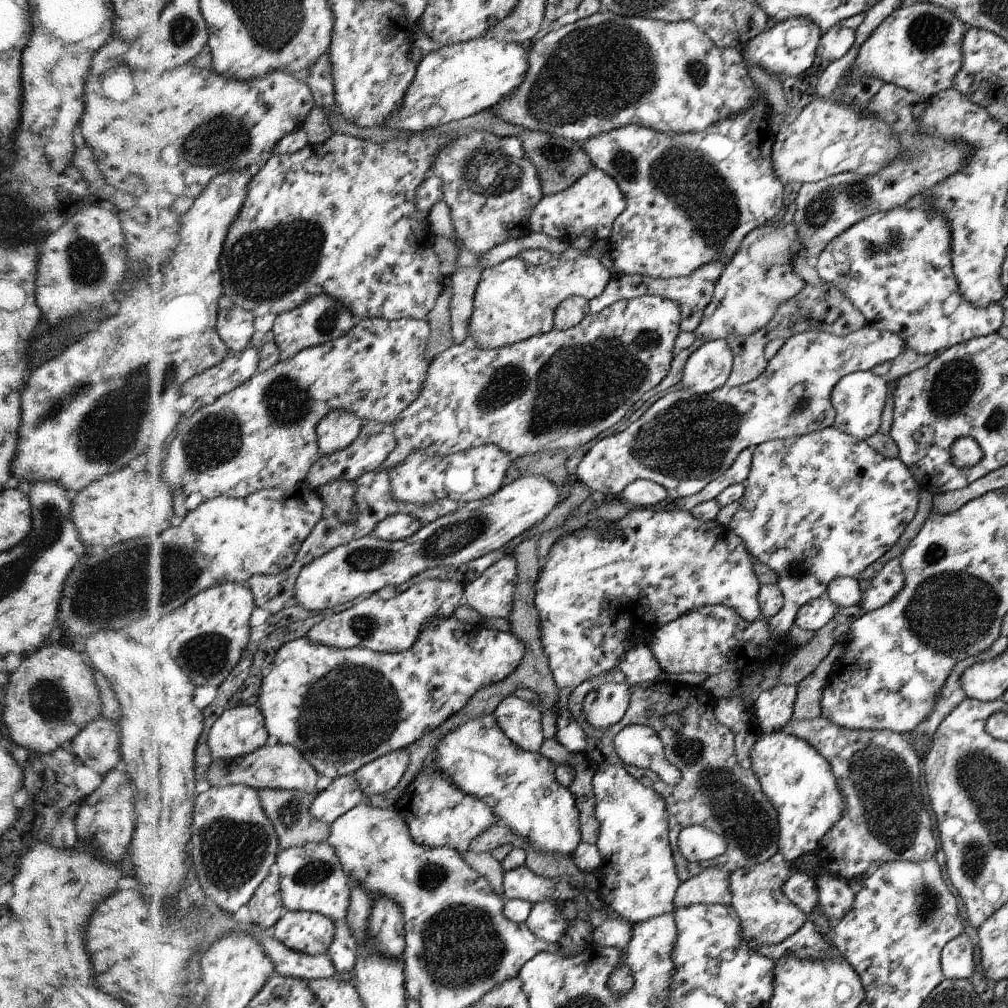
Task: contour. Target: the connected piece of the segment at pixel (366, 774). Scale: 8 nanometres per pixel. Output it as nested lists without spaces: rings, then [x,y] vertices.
[[[407,749],[394,751],[371,762],[354,774],[360,781],[367,799],[374,795],[388,793],[398,786],[410,762],[408,754]]]

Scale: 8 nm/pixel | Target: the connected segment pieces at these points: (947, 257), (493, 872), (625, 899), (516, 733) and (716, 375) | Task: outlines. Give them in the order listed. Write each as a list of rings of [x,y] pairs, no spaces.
[[[895,208],[866,217],[846,229],[840,237],[830,241],[812,264],[822,281],[837,286],[862,311],[868,325],[882,331],[899,334],[906,349],[921,355],[943,352],[971,338],[996,333],[1005,320],[1001,301],[976,308],[962,296],[953,270],[952,234],[950,224],[931,208]]]
[[[460,852],[462,859],[477,871],[490,884],[493,892],[499,898],[506,901],[503,887],[503,876],[505,871],[501,863],[488,852]]]
[[[609,765],[593,773],[595,792],[595,817],[599,822],[598,850],[601,851],[601,864],[597,869],[599,886],[596,894],[603,904],[627,918],[634,925],[672,913],[675,909],[677,890],[682,886],[674,854],[668,841],[668,812],[664,796],[652,787],[634,778],[627,767]]]
[[[515,696],[506,697],[498,704],[493,715],[510,740],[525,751],[539,753],[544,738],[540,724],[541,710],[536,704]]]
[[[726,339],[706,341],[686,361],[679,386],[698,394],[713,393],[729,380],[734,356]]]

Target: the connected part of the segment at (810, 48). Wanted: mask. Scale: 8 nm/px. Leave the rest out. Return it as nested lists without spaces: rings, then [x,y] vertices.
[[[804,17],[789,18],[754,37],[741,52],[745,60],[763,68],[766,73],[774,73],[781,79],[786,76],[795,77],[806,72],[814,62],[822,35],[821,28],[813,20]]]

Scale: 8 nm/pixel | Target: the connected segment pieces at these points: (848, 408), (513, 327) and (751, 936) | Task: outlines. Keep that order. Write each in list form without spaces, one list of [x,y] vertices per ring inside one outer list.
[[[874,370],[856,371],[842,377],[832,390],[832,405],[837,410],[834,426],[859,439],[867,439],[878,433],[880,416],[888,396],[886,381],[885,376],[879,375]]]
[[[581,255],[573,260],[552,256],[546,264],[538,266],[518,257],[502,261],[481,274],[469,320],[468,343],[495,349],[549,333],[555,329],[556,312],[562,301],[576,295],[591,301],[604,292],[610,280],[610,272],[594,255]]]
[[[777,857],[761,865],[731,872],[732,907],[741,919],[741,937],[749,949],[757,952],[760,945],[780,945],[806,924],[808,916],[782,890],[782,874],[790,872],[793,864]]]

